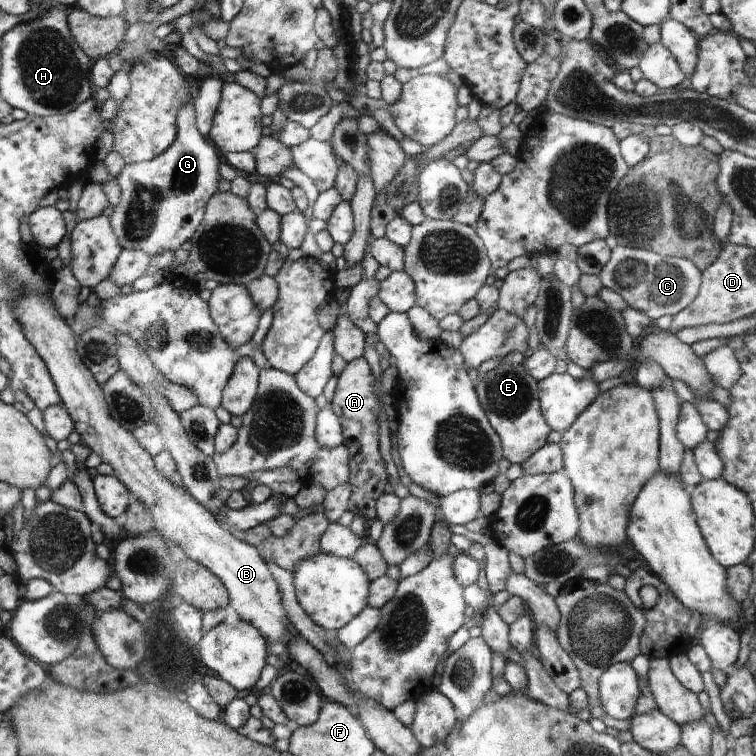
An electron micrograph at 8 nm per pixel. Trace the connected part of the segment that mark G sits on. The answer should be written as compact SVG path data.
M192 100L184 104L184 108L180 110L179 137L175 144L154 161L127 165L118 177L123 188L122 202L114 208L111 220L123 248L139 248L150 252L150 256L157 257L180 250L186 242L192 241L207 217L207 206L214 192L218 190L218 182L220 182L218 166L220 166L220 160L218 160L216 148L212 146L211 139L207 139L200 130L197 106Z

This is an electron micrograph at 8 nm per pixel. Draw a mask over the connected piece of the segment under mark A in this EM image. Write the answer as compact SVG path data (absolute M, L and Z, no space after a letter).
M363 356L348 361L338 376L338 385L330 402L330 407L342 424L343 445L350 454L348 485L351 493L347 510L353 518L361 517L365 522L378 518L378 498L396 490L388 474L388 458L384 458L384 450L379 450L378 446L379 405L374 382L370 365Z

